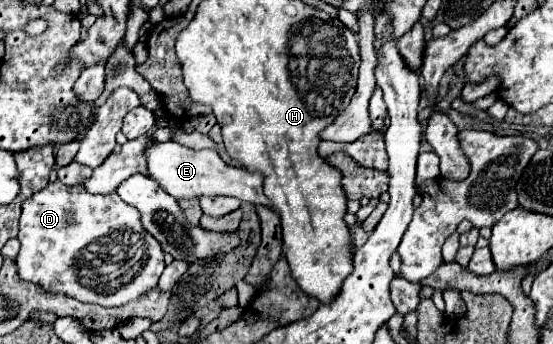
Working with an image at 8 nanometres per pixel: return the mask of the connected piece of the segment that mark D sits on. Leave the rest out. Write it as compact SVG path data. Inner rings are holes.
M55 181L55 183L49 183L47 189L39 191L39 193L33 193L27 201L23 201L23 213L21 213L21 219L19 219L19 241L21 241L21 249L19 249L19 255L17 255L17 269L19 269L19 277L23 281L29 281L29 283L35 283L39 287L43 287L45 291L49 293L67 293L69 297L75 297L83 303L97 303L97 305L103 305L103 307L117 307L117 305L125 305L127 301L135 301L137 297L141 297L143 293L151 291L153 287L157 287L157 281L165 269L165 261L163 261L163 249L161 245L157 243L157 239L153 235L149 235L147 231L143 233L143 225L139 221L139 211L127 203L121 201L121 197L117 193L109 193L109 195L91 195L87 193L81 185L63 185L61 181Z

